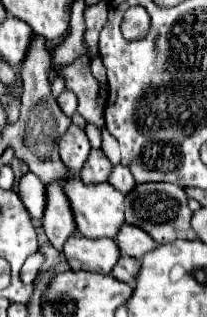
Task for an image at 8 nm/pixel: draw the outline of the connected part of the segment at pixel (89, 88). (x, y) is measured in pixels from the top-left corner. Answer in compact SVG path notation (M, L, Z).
M79 57L73 65L63 67L59 73L65 77L67 89L71 89L78 98L77 112L97 129L103 129L105 127L103 107L97 107L99 83L91 75L89 57Z

